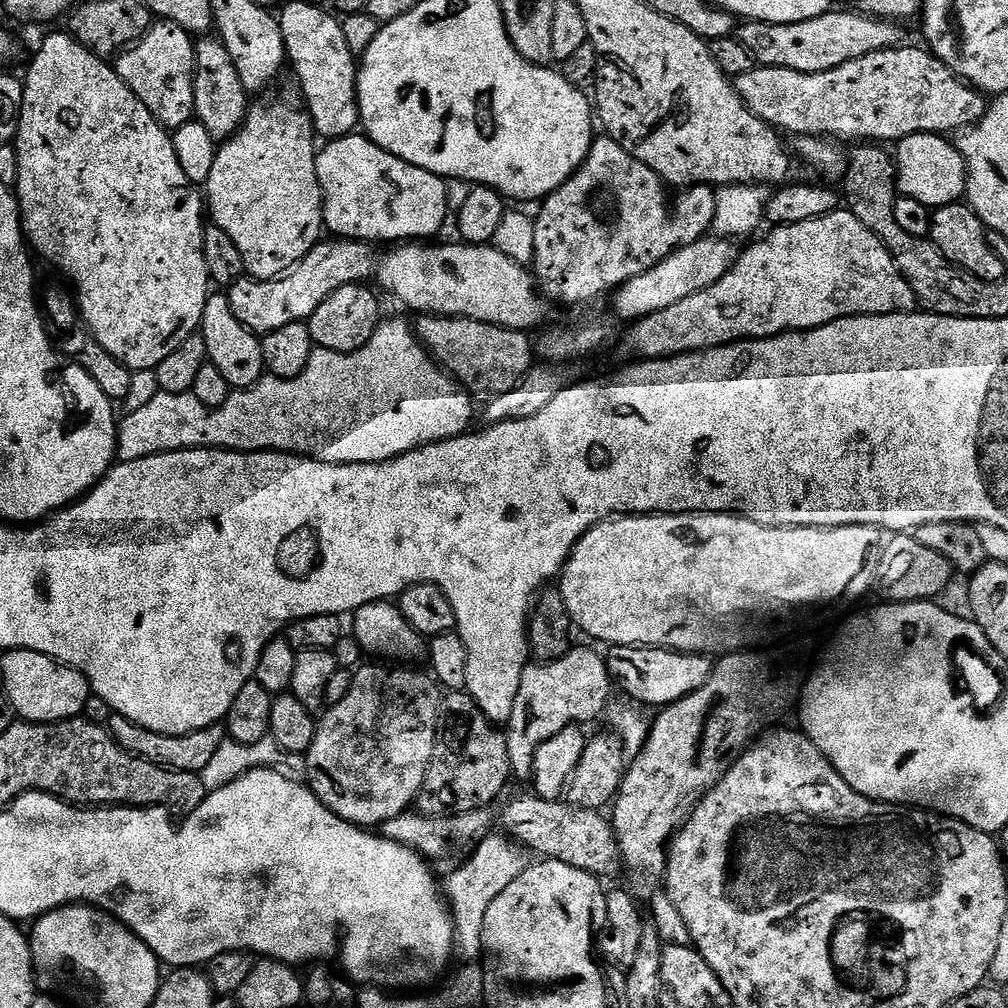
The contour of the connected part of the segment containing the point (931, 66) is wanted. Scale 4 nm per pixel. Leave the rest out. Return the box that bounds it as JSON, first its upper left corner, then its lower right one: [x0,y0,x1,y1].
[735,47,989,142]

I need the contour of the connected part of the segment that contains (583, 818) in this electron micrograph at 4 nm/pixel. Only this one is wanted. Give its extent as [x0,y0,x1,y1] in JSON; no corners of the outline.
[498,794,622,878]

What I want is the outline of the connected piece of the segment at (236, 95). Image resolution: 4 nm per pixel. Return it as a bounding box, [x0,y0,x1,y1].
[194,38,250,142]

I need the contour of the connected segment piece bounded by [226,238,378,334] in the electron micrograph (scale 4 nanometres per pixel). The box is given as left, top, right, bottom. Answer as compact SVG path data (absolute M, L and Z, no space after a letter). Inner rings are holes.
M328 238L315 244L296 264L291 272L285 272L274 280L236 280L227 289L226 295L234 318L251 332L263 334L282 330L282 326L305 323L342 286L363 284L377 275L378 256L372 253L373 245L358 240ZM328 240L328 241L327 241ZM371 278L371 279L370 279Z

